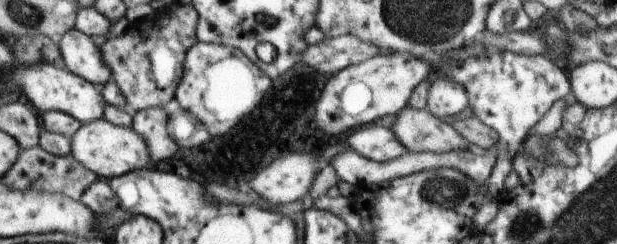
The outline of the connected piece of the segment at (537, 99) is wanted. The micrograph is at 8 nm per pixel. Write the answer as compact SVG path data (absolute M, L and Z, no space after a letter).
M510 51L501 53L492 53L489 57L482 55L475 59L468 57L462 65L449 59L443 63L440 76L448 77L466 89L469 106L472 112L485 125L493 128L499 136L499 142L496 144L497 159L493 166L490 178L487 180L487 198L497 200L505 191L504 180L510 172L513 171L513 158L517 156L521 144L528 137L528 132L535 124L548 112L548 109L560 99L564 99L571 92L571 82L568 76L562 71L563 64L544 55L519 55Z

